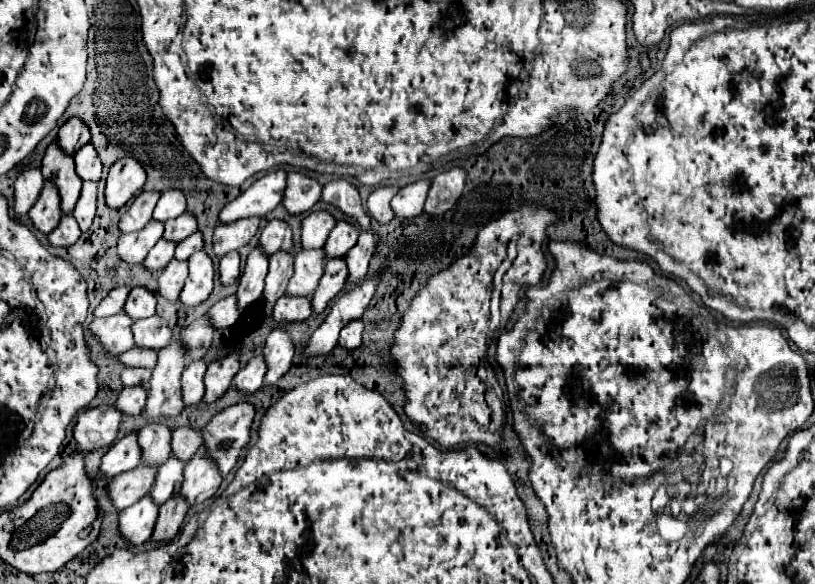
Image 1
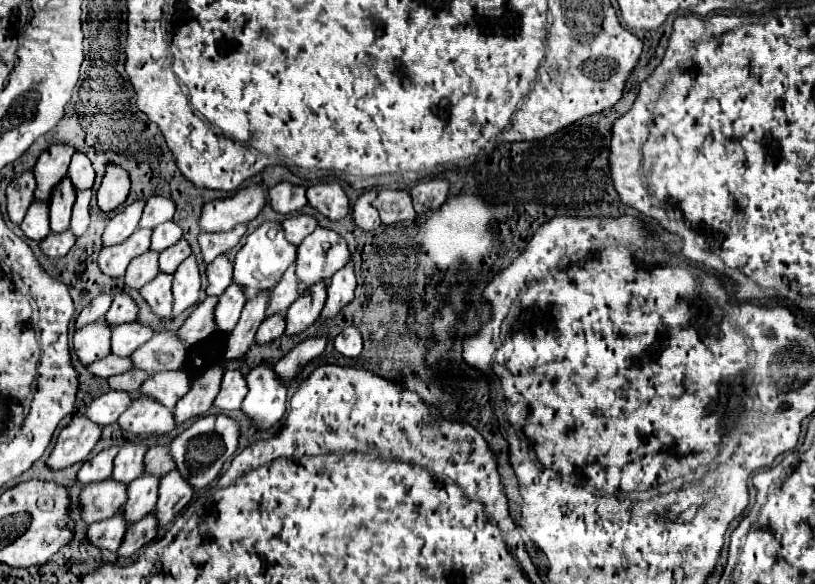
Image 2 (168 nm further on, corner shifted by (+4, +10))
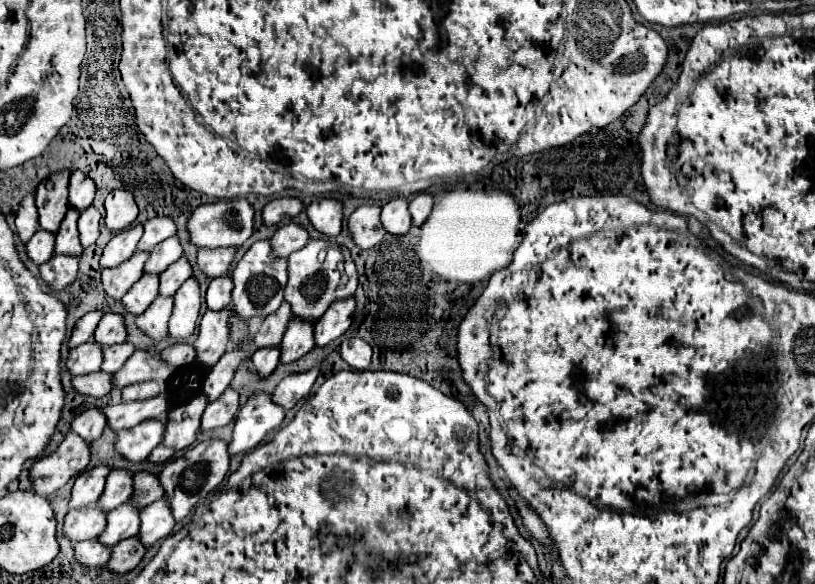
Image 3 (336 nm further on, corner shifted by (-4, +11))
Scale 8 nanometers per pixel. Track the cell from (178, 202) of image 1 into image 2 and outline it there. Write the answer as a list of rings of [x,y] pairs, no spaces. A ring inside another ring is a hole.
[[[162,195],[150,197],[146,201],[146,207],[144,207],[144,213],[140,219],[140,227],[154,229],[156,225],[170,221],[174,217],[174,211],[176,211],[176,203],[170,197],[162,197]]]

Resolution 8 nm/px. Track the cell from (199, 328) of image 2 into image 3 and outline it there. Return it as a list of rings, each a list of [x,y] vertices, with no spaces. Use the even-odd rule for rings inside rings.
[[[172,344],[160,352],[160,360],[164,360],[172,368],[192,364],[194,356],[196,356],[196,352],[192,350],[190,344]]]

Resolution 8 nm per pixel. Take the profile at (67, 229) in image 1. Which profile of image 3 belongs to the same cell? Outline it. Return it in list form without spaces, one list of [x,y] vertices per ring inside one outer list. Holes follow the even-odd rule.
[[[52,256],[48,264],[40,266],[40,278],[56,292],[68,288],[76,280],[78,258],[74,256]]]

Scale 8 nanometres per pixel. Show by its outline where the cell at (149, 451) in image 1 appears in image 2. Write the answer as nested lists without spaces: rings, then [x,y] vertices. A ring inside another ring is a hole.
[[[128,441],[120,447],[120,453],[114,459],[114,473],[112,479],[130,483],[136,477],[144,473],[144,455],[148,451],[148,445],[142,441]]]

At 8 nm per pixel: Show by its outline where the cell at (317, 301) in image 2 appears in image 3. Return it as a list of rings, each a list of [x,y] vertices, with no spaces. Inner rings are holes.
[[[290,320],[288,332],[280,344],[280,364],[290,364],[300,360],[314,348],[314,328],[306,320]]]

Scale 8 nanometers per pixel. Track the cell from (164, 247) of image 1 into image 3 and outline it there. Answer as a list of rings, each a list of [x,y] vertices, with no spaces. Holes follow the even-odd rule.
[[[144,274],[132,288],[130,292],[122,298],[122,306],[128,314],[140,316],[144,310],[152,304],[152,300],[158,296],[158,276]]]

